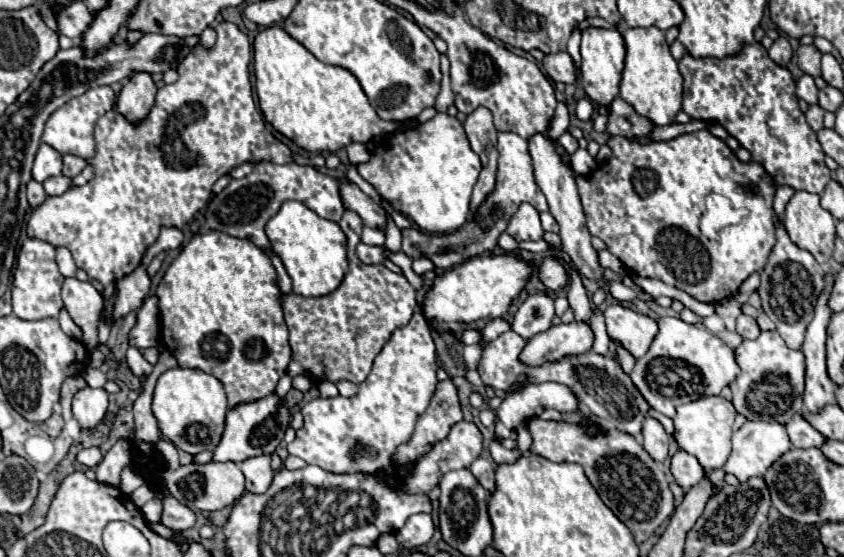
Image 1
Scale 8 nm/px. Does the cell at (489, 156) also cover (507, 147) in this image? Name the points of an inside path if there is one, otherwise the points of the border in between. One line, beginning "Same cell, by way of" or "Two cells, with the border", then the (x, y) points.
Two cells, with the border (470, 214), (474, 215), (476, 212), (479, 212), (487, 197), (492, 195), (492, 192), (495, 192), (496, 189), (497, 161), (499, 158), (497, 131)

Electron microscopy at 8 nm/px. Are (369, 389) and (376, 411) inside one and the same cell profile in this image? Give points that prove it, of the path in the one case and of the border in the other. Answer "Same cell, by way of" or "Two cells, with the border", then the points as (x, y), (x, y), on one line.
Same cell, by way of (374, 411)

